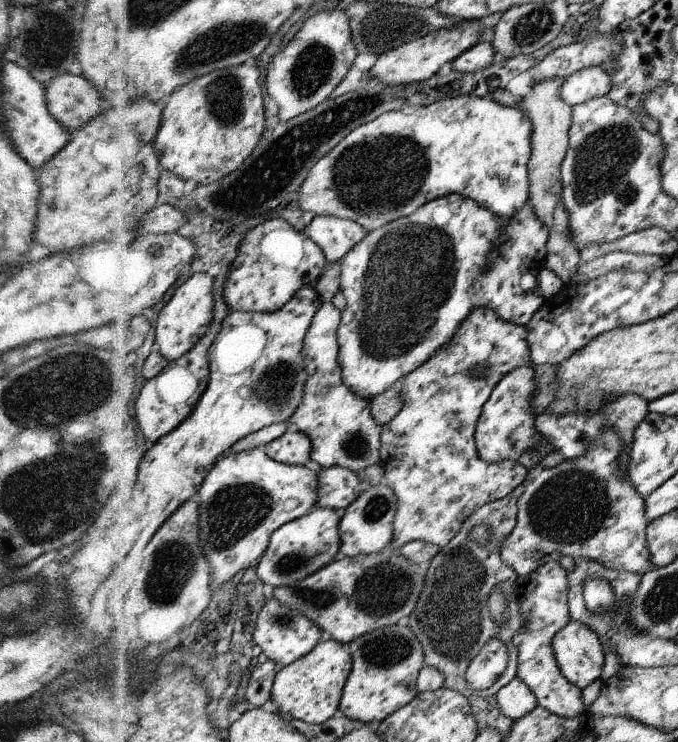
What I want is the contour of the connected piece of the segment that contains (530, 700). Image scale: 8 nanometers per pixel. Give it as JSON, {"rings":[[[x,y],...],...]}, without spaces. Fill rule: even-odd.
{"rings":[[[517,676],[499,690],[498,703],[503,715],[513,721],[531,713],[538,705],[536,695]]]}

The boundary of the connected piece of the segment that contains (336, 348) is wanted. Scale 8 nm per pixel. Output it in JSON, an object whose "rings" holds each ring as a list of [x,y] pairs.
{"rings":[[[332,302],[324,303],[323,308],[320,309],[319,314],[315,318],[315,324],[305,341],[305,355],[307,356],[307,367],[308,372],[311,374],[307,384],[307,392],[305,393],[305,399],[303,405],[299,408],[299,412],[291,418],[291,421],[296,423],[300,431],[304,431],[306,434],[309,434],[312,437],[315,446],[315,452],[313,454],[313,465],[317,467],[322,467],[324,469],[334,468],[334,467],[346,467],[352,469],[356,472],[362,472],[364,468],[373,467],[374,464],[379,464],[381,461],[381,454],[379,450],[382,448],[382,430],[383,427],[375,421],[374,415],[371,413],[371,403],[370,400],[365,399],[364,397],[358,396],[345,382],[344,380],[344,371],[340,362],[340,343],[339,343],[339,328],[343,321],[343,311],[334,306]]]}

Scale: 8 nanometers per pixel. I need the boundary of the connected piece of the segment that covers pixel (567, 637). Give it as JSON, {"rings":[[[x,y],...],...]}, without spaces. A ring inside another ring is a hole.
{"rings":[[[572,618],[571,622],[560,631],[554,640],[554,649],[559,666],[568,682],[575,683],[582,691],[596,679],[602,679],[606,652],[600,636],[584,623]]]}

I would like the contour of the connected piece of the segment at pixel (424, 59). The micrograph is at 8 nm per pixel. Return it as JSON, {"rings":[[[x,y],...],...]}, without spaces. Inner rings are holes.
{"rings":[[[471,20],[454,24],[449,29],[440,29],[437,33],[428,33],[425,37],[408,41],[398,47],[384,51],[377,56],[376,63],[370,68],[372,80],[379,79],[386,86],[400,86],[410,82],[422,82],[434,76],[444,65],[458,58],[465,50],[476,44],[484,28],[481,20]]]}

